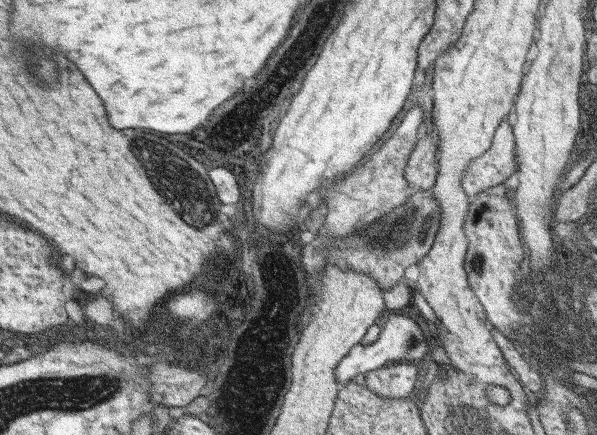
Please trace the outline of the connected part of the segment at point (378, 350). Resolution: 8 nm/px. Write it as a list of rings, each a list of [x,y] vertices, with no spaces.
[[[390,311],[386,313],[382,322],[383,325],[380,326],[380,334],[378,334],[376,341],[365,346],[356,344],[353,349],[348,350],[346,357],[338,363],[338,370],[335,375],[340,385],[353,380],[357,373],[365,374],[389,363],[398,363],[399,361],[421,363],[421,357],[428,353],[426,339],[420,327],[410,317],[394,314]]]

